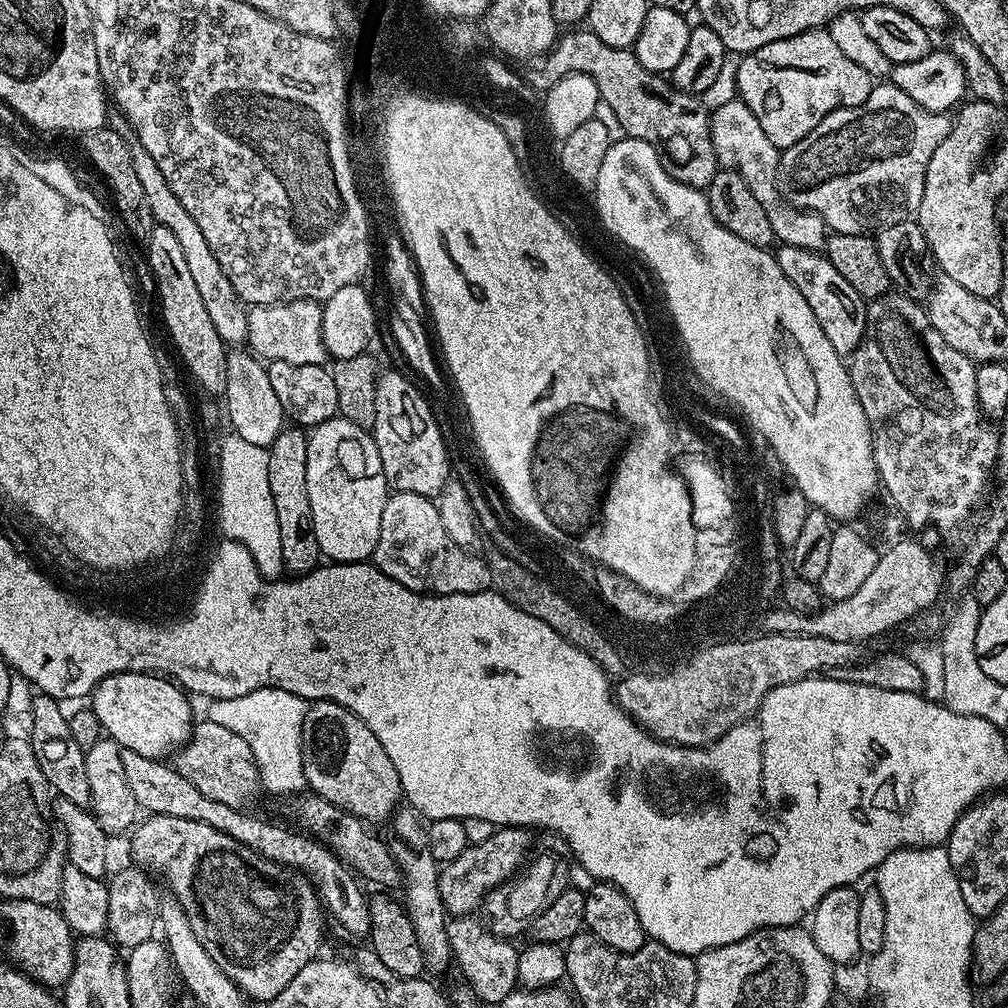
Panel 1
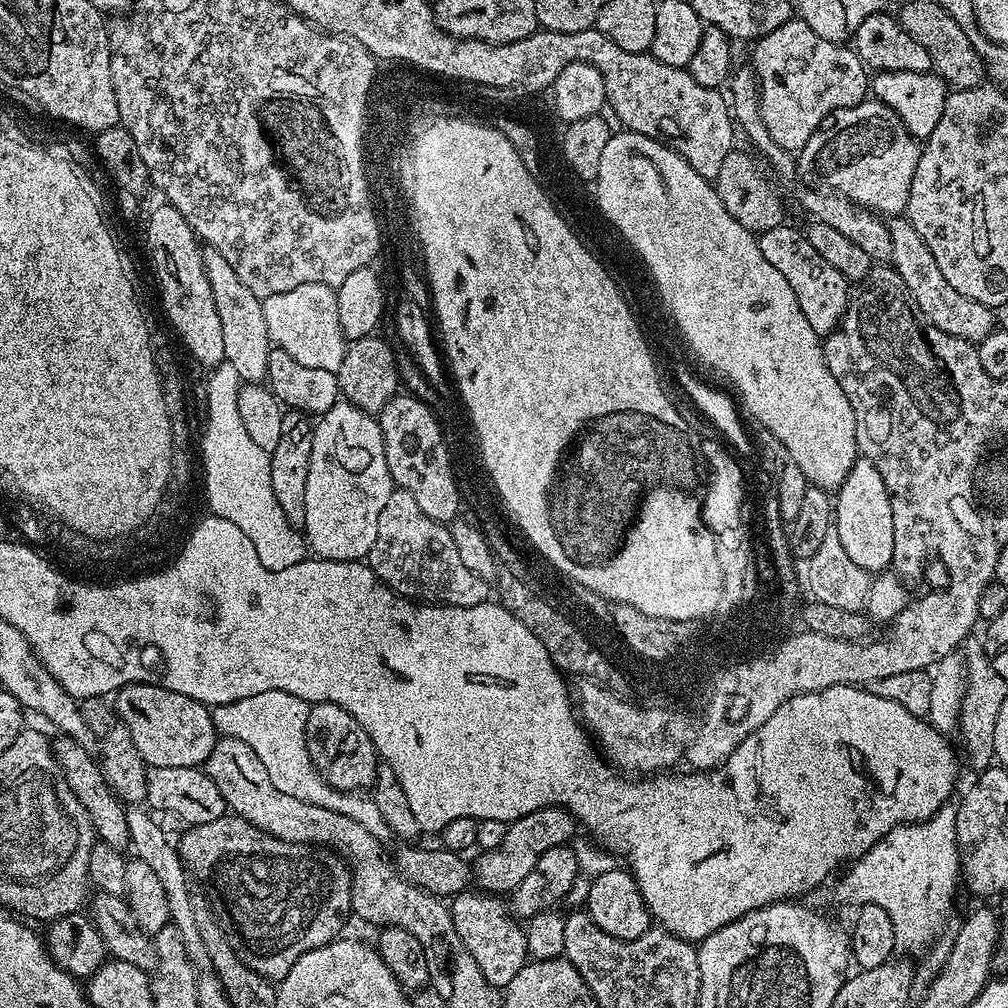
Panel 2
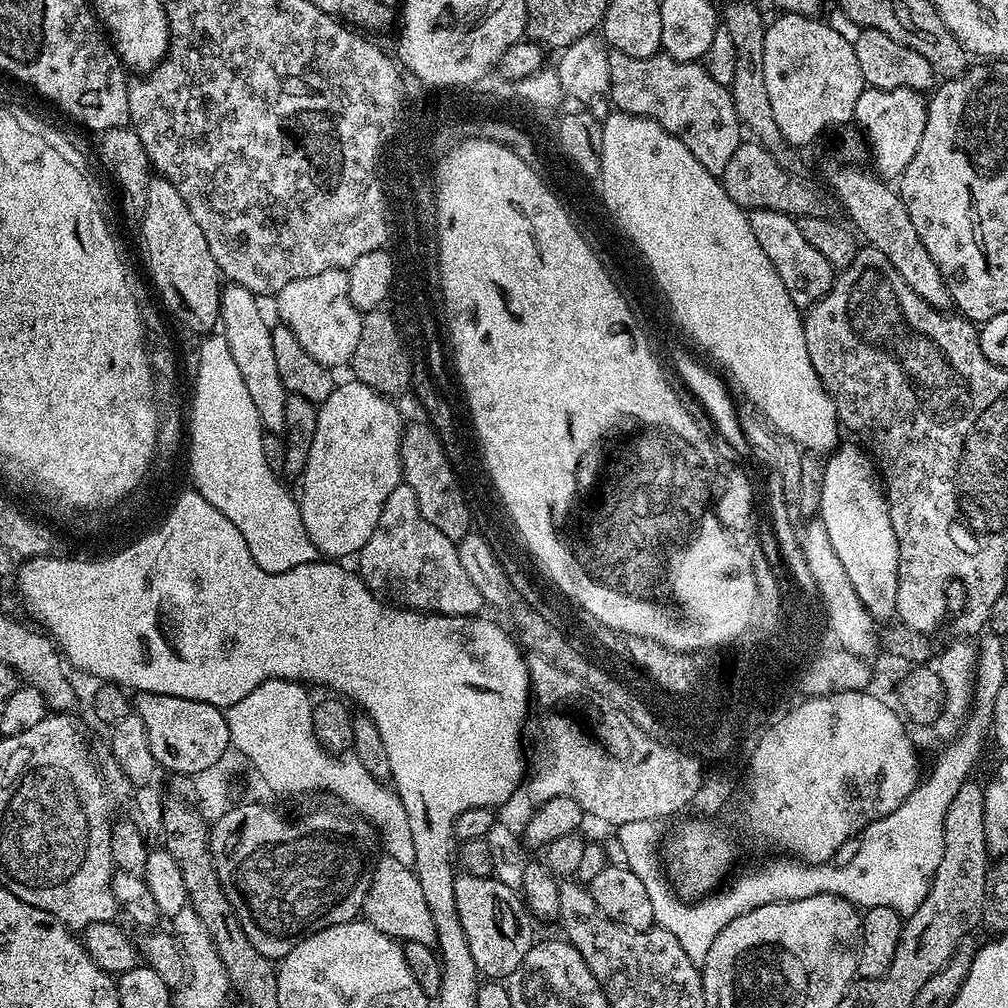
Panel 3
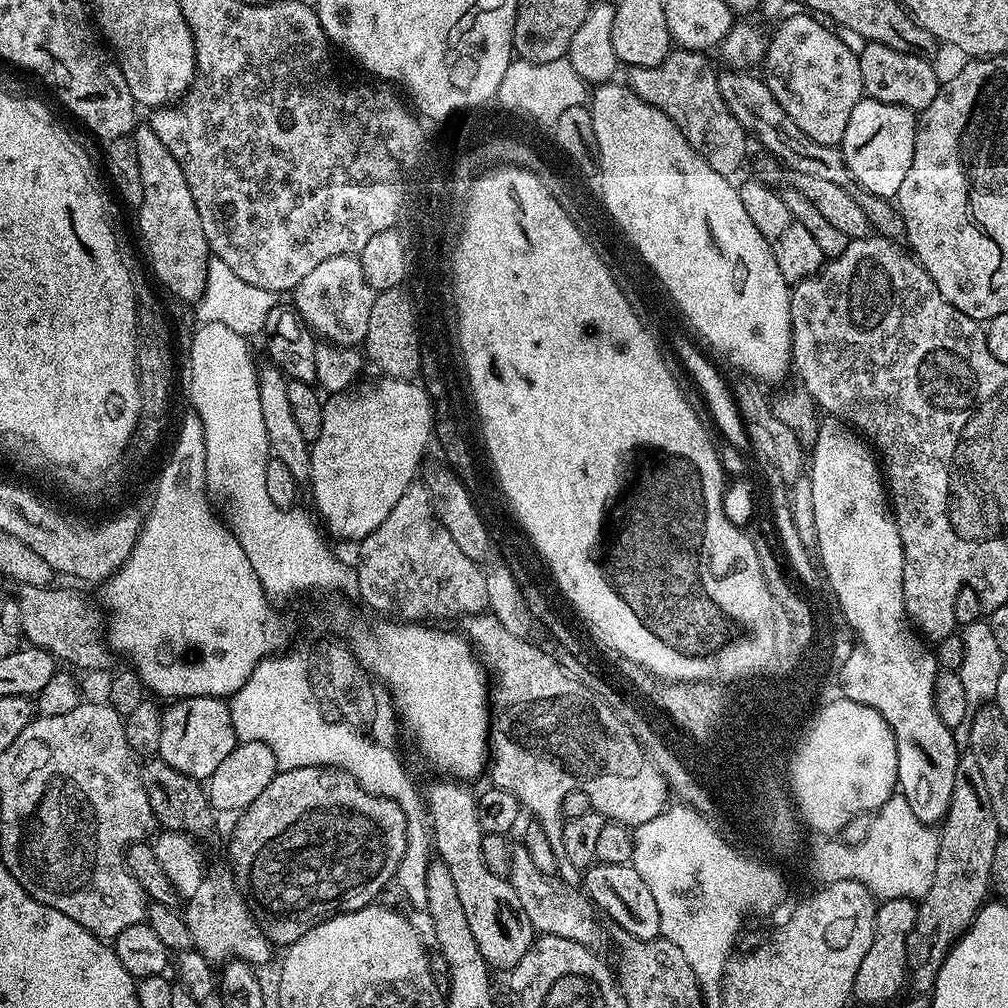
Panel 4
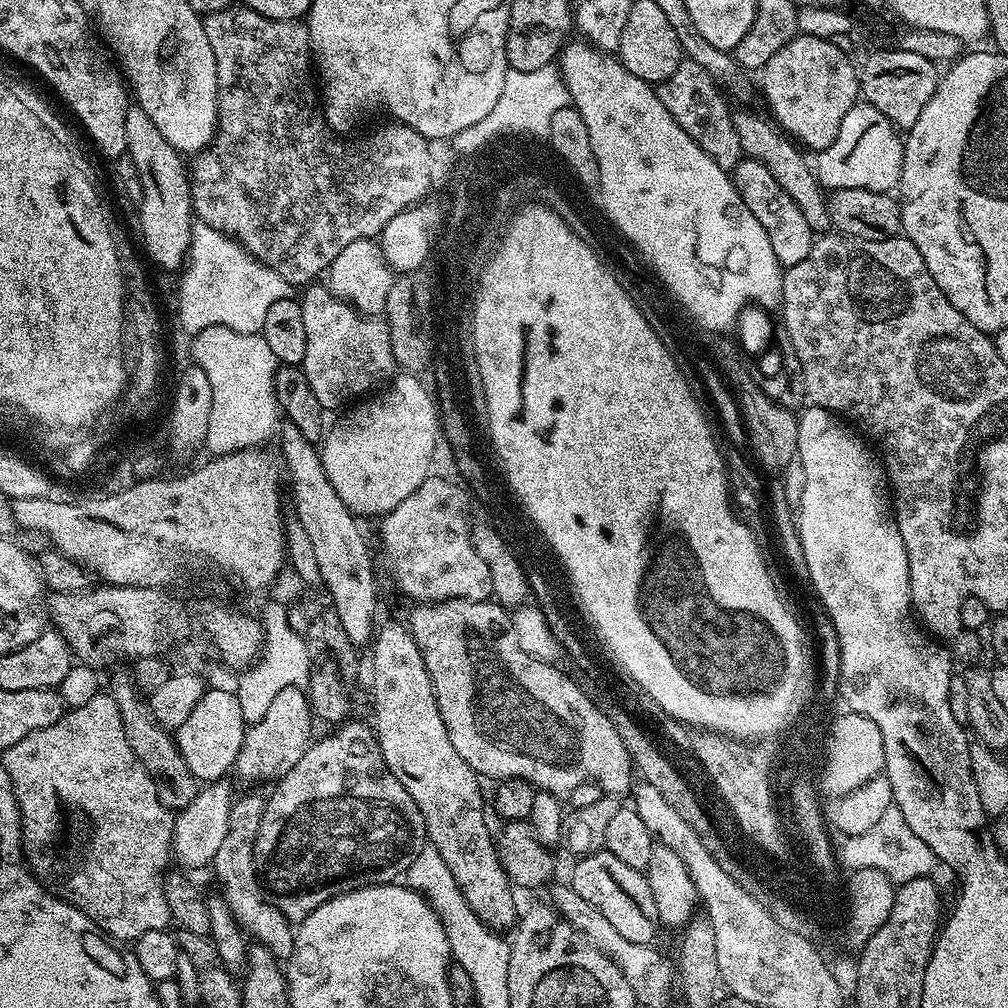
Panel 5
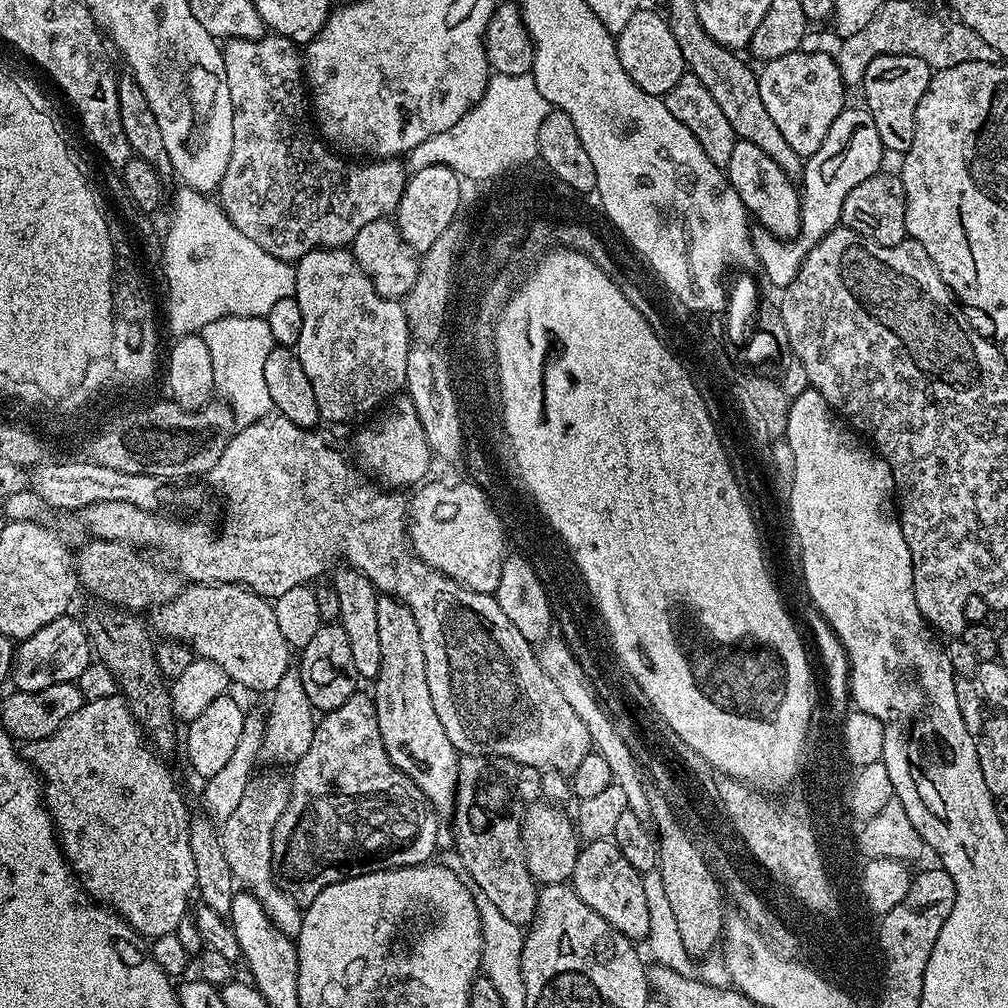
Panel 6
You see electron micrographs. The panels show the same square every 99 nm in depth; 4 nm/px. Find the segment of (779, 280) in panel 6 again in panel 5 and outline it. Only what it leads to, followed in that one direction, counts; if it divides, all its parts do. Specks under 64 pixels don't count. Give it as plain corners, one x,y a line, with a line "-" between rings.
858,102
846,110
846,118
842,118
842,126
838,126
838,138
834,138
834,142
817,156
820,157
814,160
814,171
821,188
861,188
891,193
900,182
904,142
896,125
882,114
882,110
874,110
874,106
866,102

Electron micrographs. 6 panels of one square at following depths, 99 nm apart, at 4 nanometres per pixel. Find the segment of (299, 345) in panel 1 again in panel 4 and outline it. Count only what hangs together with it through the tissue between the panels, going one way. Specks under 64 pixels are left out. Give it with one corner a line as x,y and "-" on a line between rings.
355,255
326,258
311,274
306,274
294,290
294,307
317,337
346,348
363,345
366,326
370,326
370,306
376,292
367,284
366,275

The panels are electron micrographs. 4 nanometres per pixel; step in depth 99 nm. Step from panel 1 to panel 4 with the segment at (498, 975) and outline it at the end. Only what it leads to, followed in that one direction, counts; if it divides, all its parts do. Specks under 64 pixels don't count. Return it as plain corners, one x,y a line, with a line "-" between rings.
440,778
426,792
426,816
430,821
430,840
434,845
435,855
450,870
450,878
454,878
454,890
458,890
458,902
462,902
462,911
466,913
466,926
470,926
470,934
474,934
474,942
478,942
478,950
482,958
493,969
511,970
515,964
530,950
534,939
534,929
530,918
526,918
526,910
522,910
522,902
518,902
518,894
514,894
514,886
505,877
494,874
482,862
482,838
484,833
478,826
476,796
471,787
452,778

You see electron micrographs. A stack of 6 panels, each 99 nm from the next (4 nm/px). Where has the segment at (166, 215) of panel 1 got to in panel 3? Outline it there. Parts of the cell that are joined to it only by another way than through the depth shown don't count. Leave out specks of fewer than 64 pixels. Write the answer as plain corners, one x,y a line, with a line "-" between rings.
225,283
220,294
218,324
230,346
230,354
234,354
234,362
242,373
242,382
246,382
246,391
254,401
254,410
258,410
265,433
280,434
286,426
286,398
289,392
282,386
282,377
274,359
274,346
270,342
273,325
268,324
259,303
261,301
255,292
246,290
241,284

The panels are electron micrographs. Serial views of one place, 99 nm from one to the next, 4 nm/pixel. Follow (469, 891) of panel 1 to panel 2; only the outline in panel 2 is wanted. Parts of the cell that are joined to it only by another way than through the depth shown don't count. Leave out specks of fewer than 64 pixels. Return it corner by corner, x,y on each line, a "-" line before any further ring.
554,804
511,821
506,830
506,838
502,838
502,846
489,852
481,851
480,857
474,860
472,879
475,887
485,894
511,894
522,882
522,878
526,878
526,874
538,866
538,858
542,858
546,850
568,844
576,828
578,829
576,817

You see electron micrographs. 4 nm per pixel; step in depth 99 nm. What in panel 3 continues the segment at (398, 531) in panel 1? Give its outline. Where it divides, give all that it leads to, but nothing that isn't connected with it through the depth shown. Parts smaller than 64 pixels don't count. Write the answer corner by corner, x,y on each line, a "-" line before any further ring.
401,482
390,490
382,518
370,534
370,542
358,554
358,575
369,590
388,602
417,612
437,612
439,616
475,616
485,607
482,594
470,582
458,558
457,541
446,538
422,518
418,498

